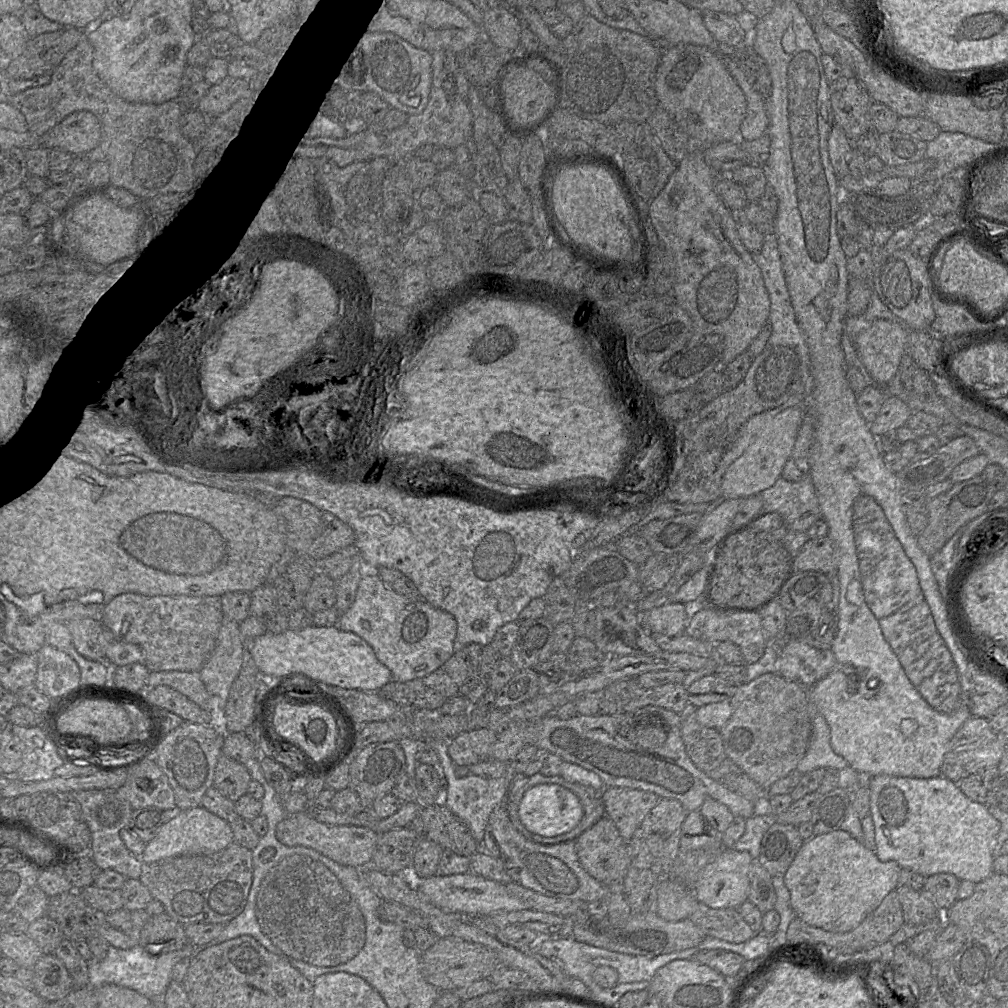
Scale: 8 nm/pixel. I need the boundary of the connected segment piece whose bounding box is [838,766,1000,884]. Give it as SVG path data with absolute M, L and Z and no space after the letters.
M846 766L839 770L838 787L855 790L866 784L870 793L870 811L875 828L876 855L880 861L895 861L901 868L907 868L924 877L938 873L950 873L960 881L969 880L975 884L989 877L993 872L994 840L1000 831L1000 823L988 811L985 804L969 799L958 783L943 775L931 778L897 777L877 775L864 777Z

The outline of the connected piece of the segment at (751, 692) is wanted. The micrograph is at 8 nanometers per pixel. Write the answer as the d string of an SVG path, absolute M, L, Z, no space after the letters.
M778 673L763 674L749 683L737 686L730 699L733 713L719 730L727 756L761 788L767 790L773 783L797 769L812 736L810 702L807 689L786 680Z

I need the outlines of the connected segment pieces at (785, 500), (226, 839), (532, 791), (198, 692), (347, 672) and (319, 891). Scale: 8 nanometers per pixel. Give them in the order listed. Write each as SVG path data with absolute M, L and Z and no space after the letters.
M808 472L799 482L789 482L779 477L773 486L762 491L759 496L763 502L761 515L768 513L779 514L788 531L806 532L814 522L822 518L816 490Z
M201 806L181 811L170 821L163 823L156 836L147 844L140 857L144 864L181 855L211 855L234 841L230 824Z
M557 784L533 786L523 795L518 807L519 819L530 832L543 837L555 837L571 831L583 816L578 797L567 788Z
M150 672L146 680L146 688L151 689L161 685L178 691L200 708L209 712L209 694L201 681L199 672Z
M312 625L301 630L287 629L280 634L266 632L247 641L247 655L262 676L306 675L314 682L363 692L378 692L393 679L364 639L337 626Z
M294 854L283 858L263 878L256 902L262 932L286 956L319 967L353 959L365 943L365 920L336 876L322 863Z

